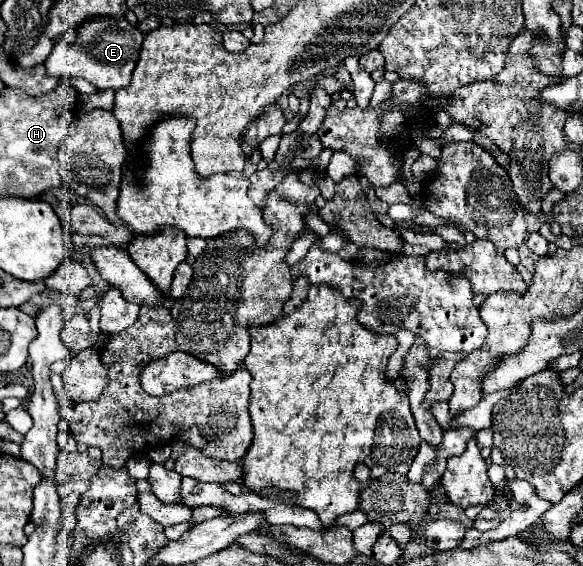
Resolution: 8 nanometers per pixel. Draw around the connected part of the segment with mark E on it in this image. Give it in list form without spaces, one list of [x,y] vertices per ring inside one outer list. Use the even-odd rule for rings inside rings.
[[[94,16],[90,20],[84,20],[76,30],[76,42],[72,46],[64,44],[62,40],[56,40],[50,56],[46,58],[46,74],[56,78],[68,78],[68,76],[80,76],[92,82],[96,88],[106,90],[118,90],[130,84],[132,70],[138,62],[140,46],[142,46],[144,34],[136,30],[124,16]]]

